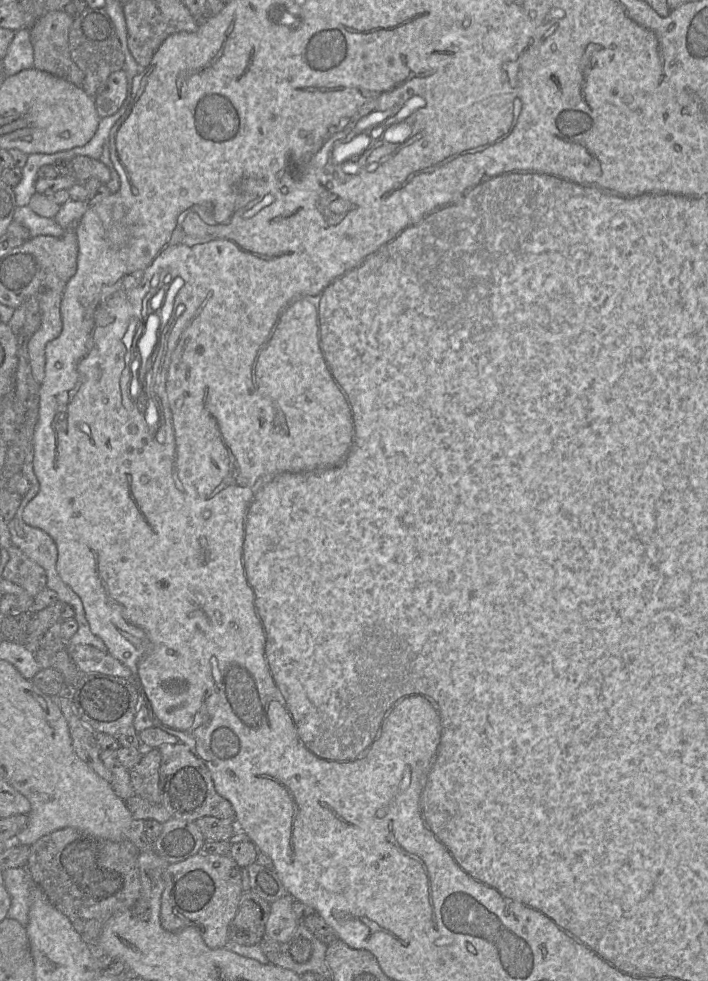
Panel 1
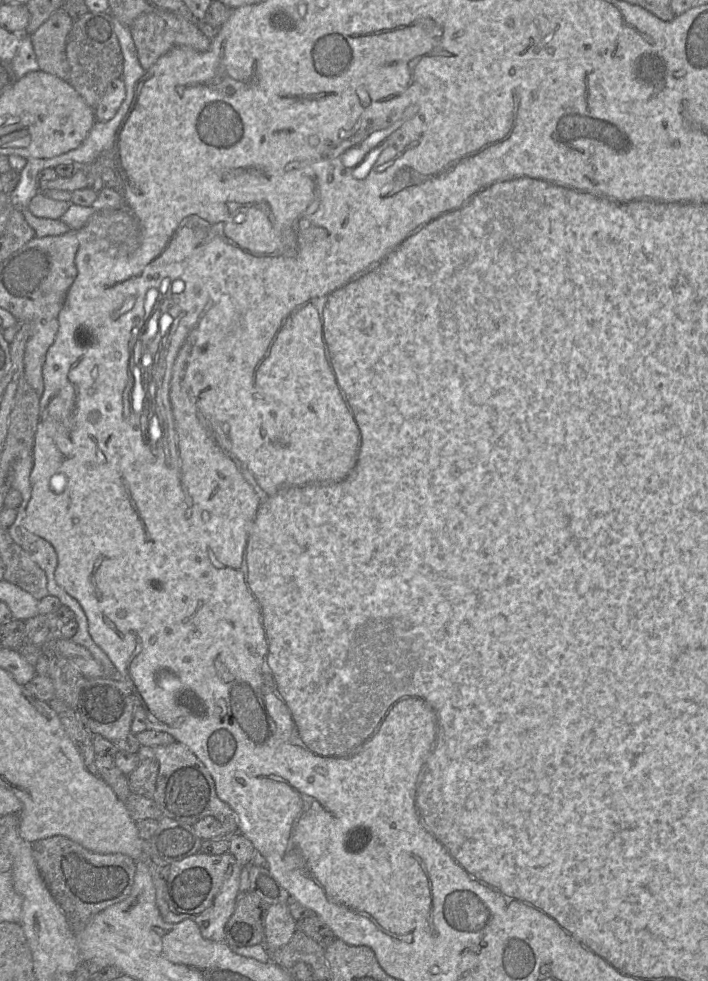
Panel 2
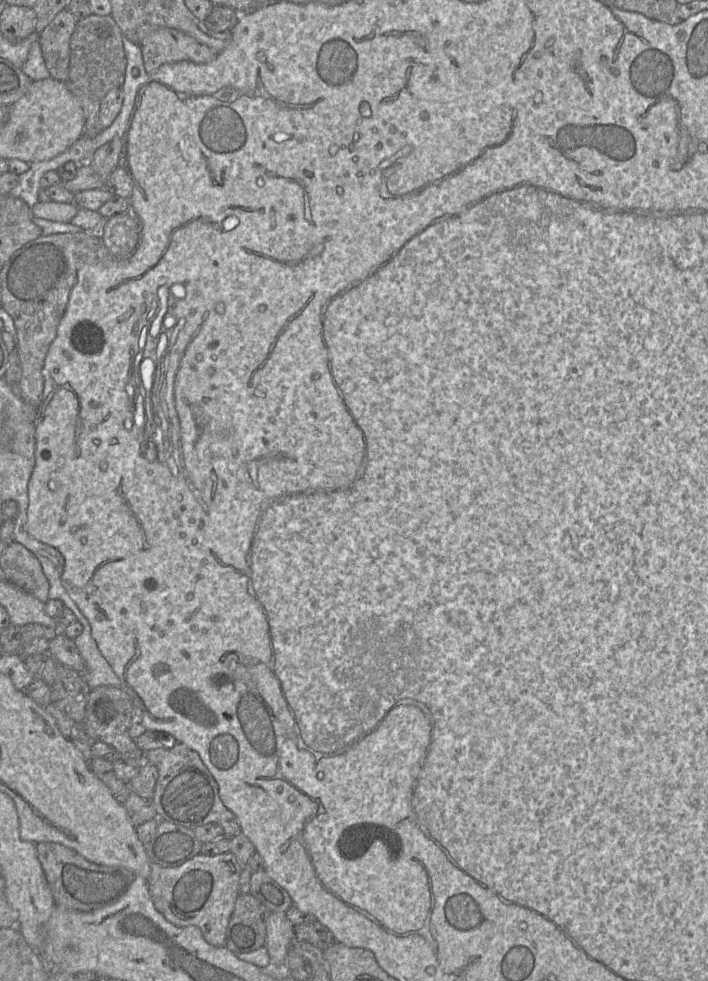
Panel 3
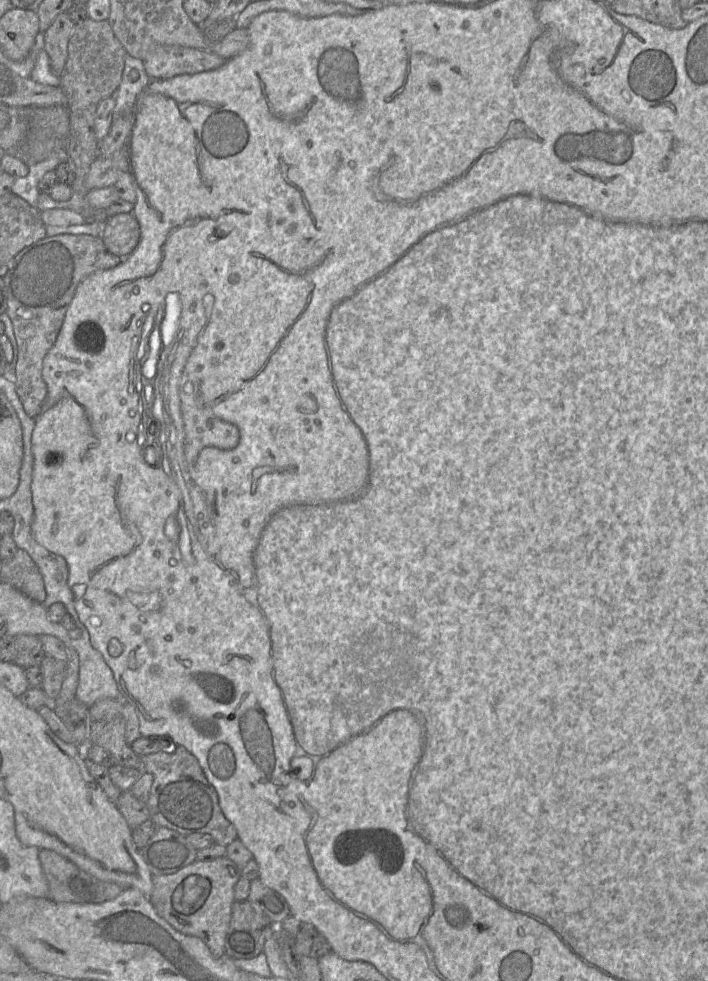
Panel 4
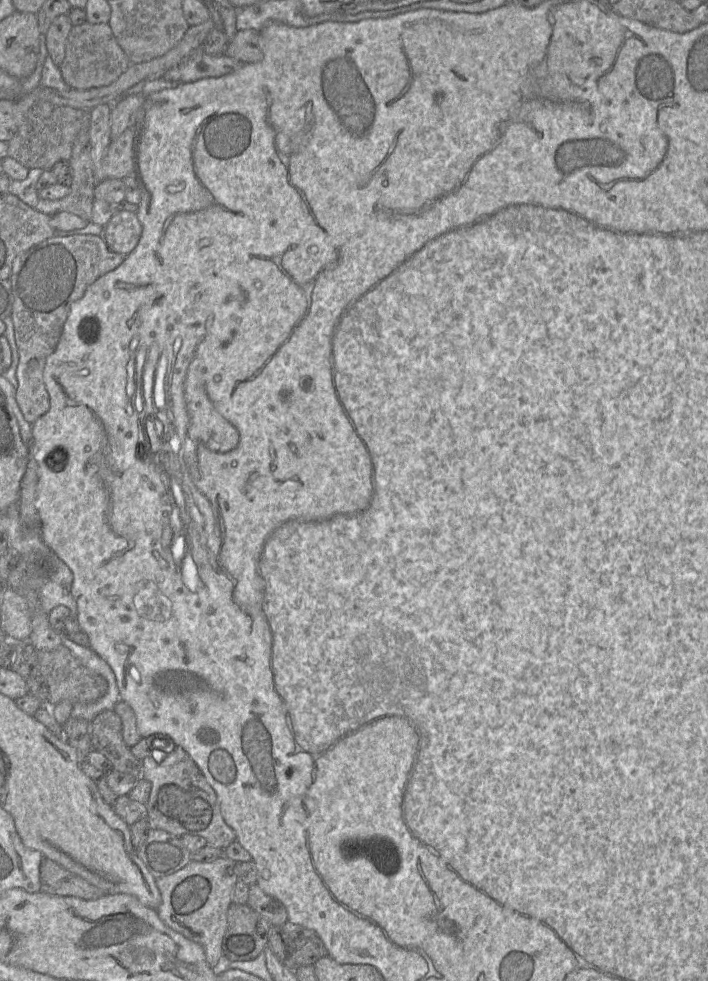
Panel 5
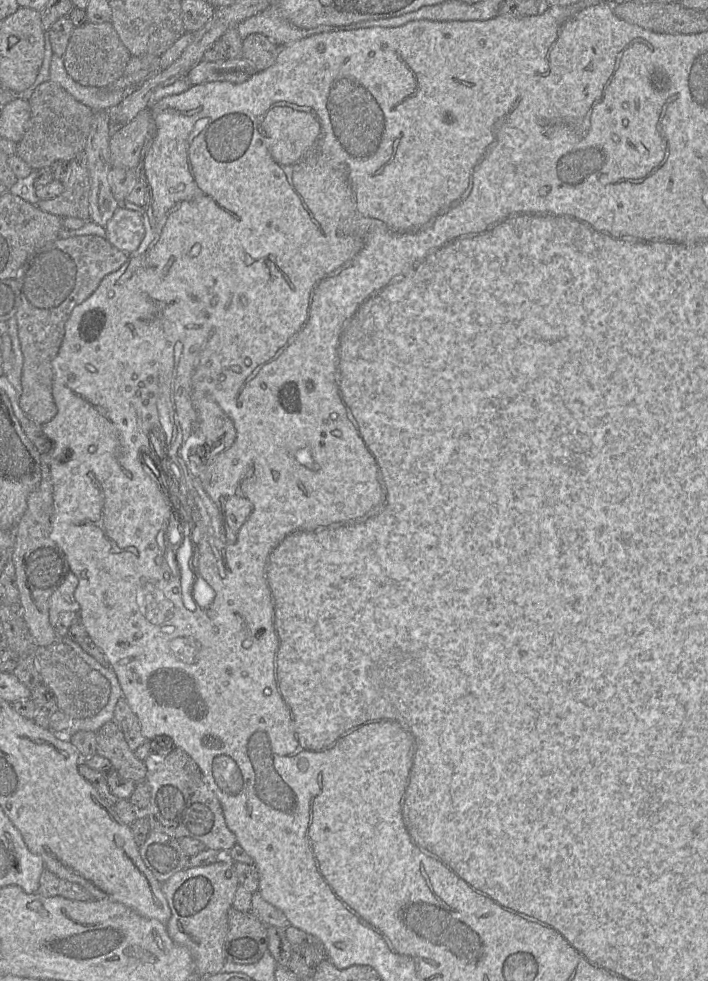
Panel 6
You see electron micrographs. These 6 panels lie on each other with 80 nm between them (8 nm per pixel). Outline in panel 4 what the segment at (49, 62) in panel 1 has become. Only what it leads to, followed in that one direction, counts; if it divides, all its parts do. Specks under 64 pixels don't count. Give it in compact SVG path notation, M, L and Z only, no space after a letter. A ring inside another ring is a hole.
M63 12L44 32L45 51L50 59L50 67L53 73L58 76L64 70L68 58L68 44L75 25L68 13Z

